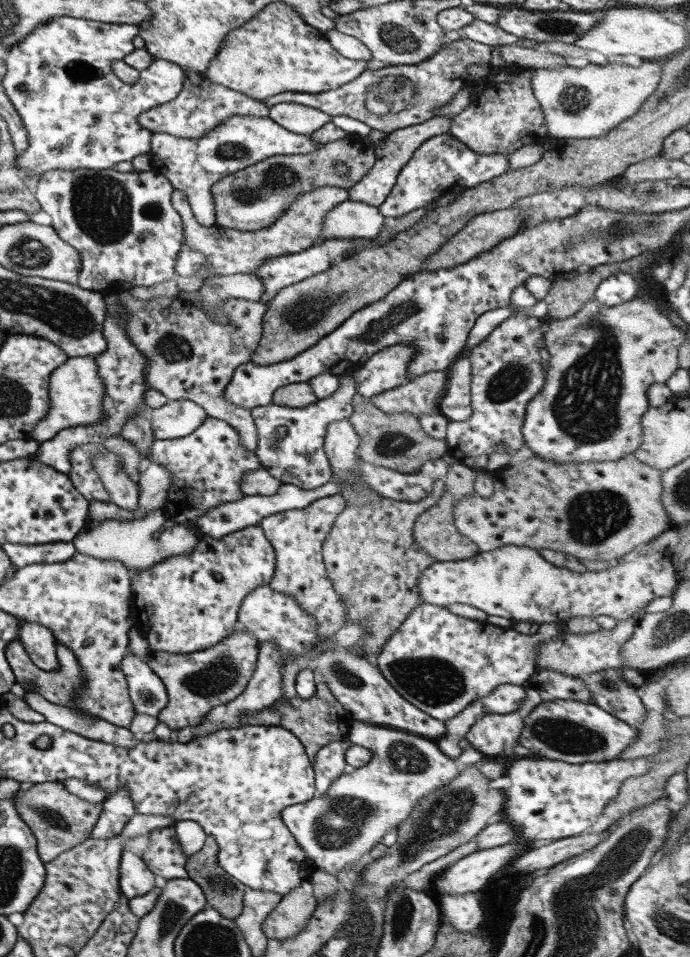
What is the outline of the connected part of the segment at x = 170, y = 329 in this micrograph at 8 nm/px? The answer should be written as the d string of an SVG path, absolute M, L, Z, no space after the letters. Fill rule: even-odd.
M124 291L120 293L116 293L119 296L119 301L121 305L127 310L127 324L125 324L125 331L127 335L131 338L131 341L135 344L136 348L139 348L139 351L146 356L149 364L147 364L147 368L145 368L145 379L147 380L148 386L150 388L157 390L162 393L168 400L182 400L188 399L193 400L196 404L199 404L204 408L208 417L216 418L218 420L224 420L230 426L233 426L237 429L237 433L239 434L239 440L241 441L241 445L244 448L247 448L250 452L256 452L258 446L258 431L254 422L254 419L251 415L251 410L242 408L241 406L236 406L229 402L229 400L225 399L225 388L229 385L230 379L234 374L234 371L241 365L246 364L251 361L251 354L254 349L257 348L259 340L262 336L263 331L263 320L264 315L267 311L267 305L264 302L260 301L250 301L246 299L239 298L229 298L223 302L223 313L227 316L226 323L219 323L218 321L212 320L204 311L200 310L198 307L194 307L191 304L185 304L178 297L173 297L166 301L162 297L151 298L150 300L142 300L138 298L136 291Z

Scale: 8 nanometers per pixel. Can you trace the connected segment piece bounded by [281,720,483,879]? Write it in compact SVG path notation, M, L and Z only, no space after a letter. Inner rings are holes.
M354 720L347 732L347 741L372 751L371 759L360 768L349 769L339 776L325 794L317 794L312 800L293 804L281 810L281 819L294 835L296 842L303 848L317 870L336 876L339 870L348 867L353 879L363 870L356 870L363 854L370 852L374 846L382 842L388 830L397 828L412 814L415 806L438 788L452 782L466 767L478 766L483 762L483 754L474 747L464 749L462 756L450 758L442 753L437 742L425 739L406 731L390 729Z

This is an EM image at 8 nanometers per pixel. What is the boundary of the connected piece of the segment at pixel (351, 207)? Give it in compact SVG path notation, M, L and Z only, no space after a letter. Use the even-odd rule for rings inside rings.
M348 199L325 214L321 240L317 244L328 239L374 239L384 226L385 216L379 207Z

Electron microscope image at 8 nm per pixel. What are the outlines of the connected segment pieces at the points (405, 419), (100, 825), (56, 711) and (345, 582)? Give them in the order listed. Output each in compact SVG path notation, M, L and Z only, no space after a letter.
M353 396L353 413L348 422L360 437L359 459L401 474L415 474L422 465L436 461L447 452L447 442L430 436L422 427L419 417L409 412L390 414L382 412L370 399Z
M119 788L104 800L102 812L94 825L90 839L116 837L135 816L136 808L129 792L125 788Z
M14 683L10 690L16 696L20 696L32 707L32 710L39 712L45 716L45 720L55 724L56 726L64 728L78 734L78 736L84 736L88 740L101 741L106 744L116 744L122 748L132 748L141 741L146 733L153 731L159 721L156 716L150 716L149 714L138 714L135 713L132 718L129 728L119 727L107 720L97 718L90 713L84 713L84 711L78 711L74 708L68 708L67 706L58 706L48 702L41 694L36 693L25 693L25 690L19 686L18 683Z
M443 479L434 481L430 495L416 503L382 498L370 505L347 505L335 521L323 545L323 561L338 597L348 607L345 624L361 622L365 631L357 650L372 659L406 617L423 604L418 594L419 576L437 560L414 542L412 528L417 518L438 503L444 493Z

